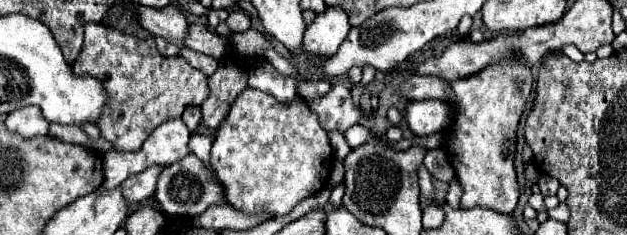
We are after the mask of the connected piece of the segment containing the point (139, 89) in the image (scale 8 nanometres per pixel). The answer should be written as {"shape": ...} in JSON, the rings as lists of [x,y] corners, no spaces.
{"shape":[[[89,23],[85,25],[85,41],[79,57],[73,61],[73,69],[77,75],[91,73],[97,77],[107,91],[107,105],[103,109],[103,115],[97,121],[97,127],[101,129],[101,135],[115,145],[117,151],[139,151],[145,139],[165,123],[169,117],[181,117],[187,105],[201,105],[205,97],[209,97],[207,87],[207,75],[199,69],[191,67],[183,57],[163,57],[155,45],[155,39],[137,39],[133,35],[125,35],[121,31],[109,29],[101,23]]]}

